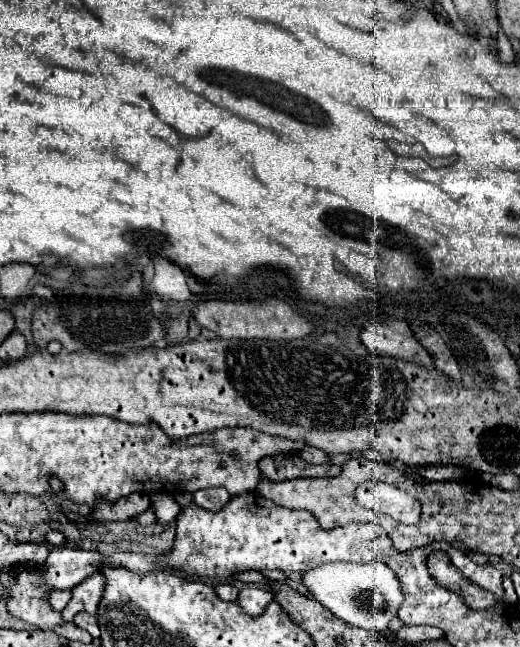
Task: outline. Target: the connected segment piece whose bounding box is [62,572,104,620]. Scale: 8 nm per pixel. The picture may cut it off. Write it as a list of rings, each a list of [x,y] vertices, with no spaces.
[[[96,572],[90,574],[86,580],[82,580],[78,586],[72,588],[72,598],[68,606],[62,610],[62,618],[72,620],[82,610],[88,614],[96,614],[98,602],[102,598],[102,590],[104,590],[104,578]]]

